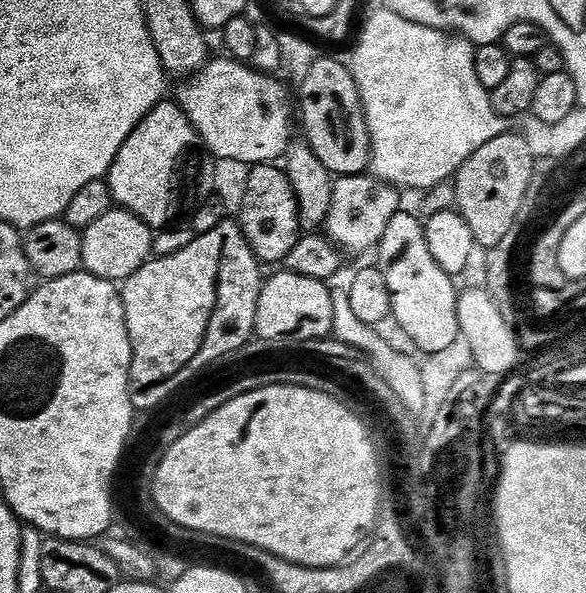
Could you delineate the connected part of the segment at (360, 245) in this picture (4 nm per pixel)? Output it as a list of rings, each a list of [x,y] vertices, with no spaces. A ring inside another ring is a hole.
[[[349,174],[336,177],[325,223],[326,237],[348,255],[363,254],[366,250],[374,251],[385,236],[385,228],[389,228],[389,220],[400,213],[399,197],[401,194],[396,187],[389,186],[374,176]]]

